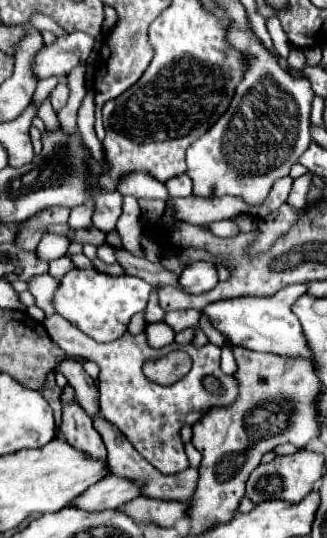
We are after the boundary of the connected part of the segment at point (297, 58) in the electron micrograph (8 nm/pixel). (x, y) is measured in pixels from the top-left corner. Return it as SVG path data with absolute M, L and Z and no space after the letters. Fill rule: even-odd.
M292 49L290 55L288 55L288 67L296 69L296 71L302 71L304 65L306 65L306 57L304 57L302 49Z

